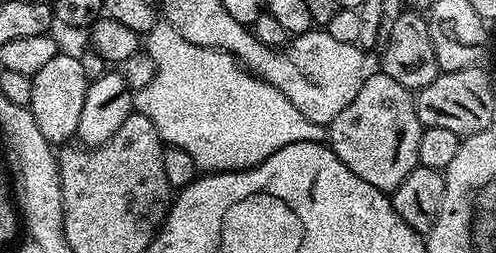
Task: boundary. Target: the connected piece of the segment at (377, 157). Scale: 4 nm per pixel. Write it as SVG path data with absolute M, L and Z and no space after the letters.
M382 73L369 74L365 78L362 89L358 89L358 97L334 117L332 123L326 127L326 143L332 148L332 152L350 169L350 173L358 173L362 181L370 181L374 189L390 193L402 181L406 181L406 173L410 173L418 166L418 137L422 130L422 124L416 112L416 101L413 92L407 91L394 77L386 77Z

